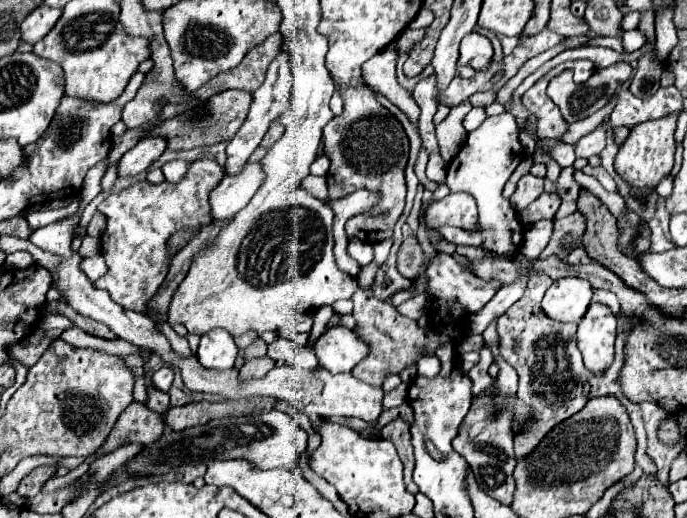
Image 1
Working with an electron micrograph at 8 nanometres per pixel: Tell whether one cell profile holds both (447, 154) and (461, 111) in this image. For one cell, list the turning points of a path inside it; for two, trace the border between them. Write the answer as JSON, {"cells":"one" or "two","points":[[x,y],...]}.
{"cells":"one","points":[[450,147]]}

